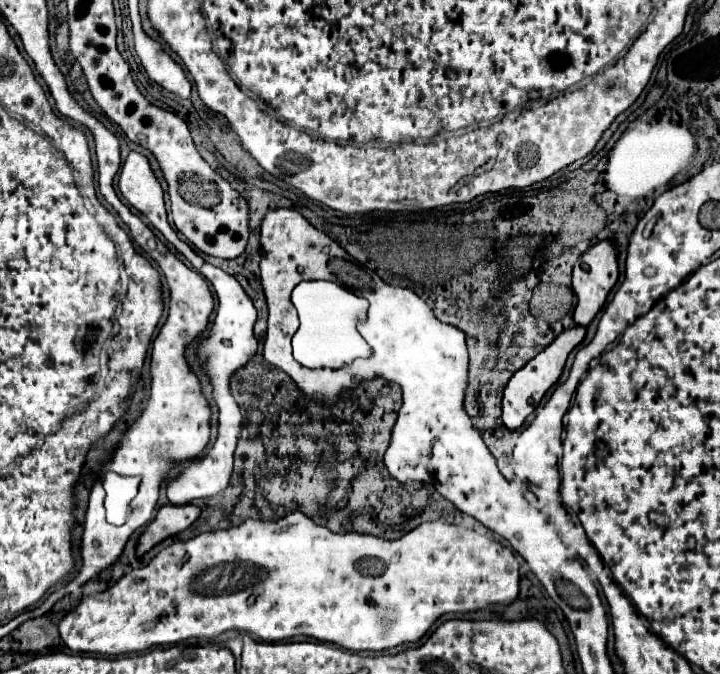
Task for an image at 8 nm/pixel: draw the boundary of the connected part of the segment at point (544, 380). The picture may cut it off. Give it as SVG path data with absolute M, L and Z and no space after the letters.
M571 326L571 328L563 330L543 352L539 352L531 362L527 362L521 370L517 370L511 376L509 384L505 386L505 396L503 396L503 422L509 430L517 430L525 422L525 418L533 412L531 400L541 400L545 396L545 392L559 380L567 356L571 354L571 350L575 346L579 346L583 342L585 334L587 334L585 326Z

